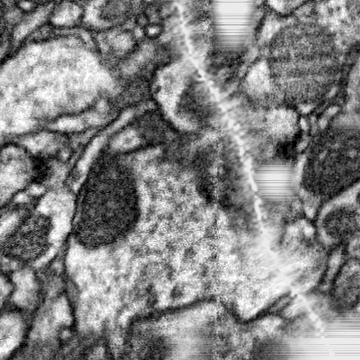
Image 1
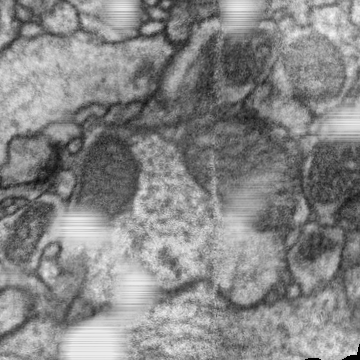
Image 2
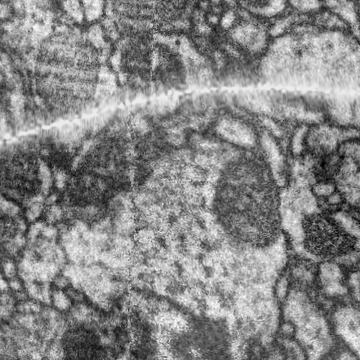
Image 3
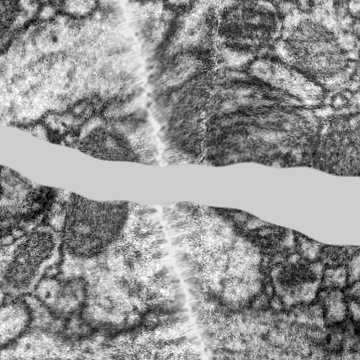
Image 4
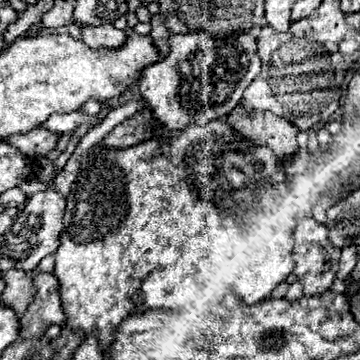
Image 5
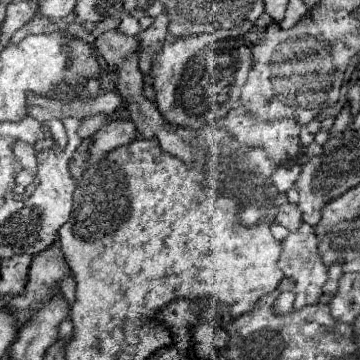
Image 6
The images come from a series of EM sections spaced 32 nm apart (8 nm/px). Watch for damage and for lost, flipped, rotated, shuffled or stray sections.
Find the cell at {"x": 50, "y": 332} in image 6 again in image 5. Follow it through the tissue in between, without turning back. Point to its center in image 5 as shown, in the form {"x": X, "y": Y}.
{"x": 46, "y": 309}

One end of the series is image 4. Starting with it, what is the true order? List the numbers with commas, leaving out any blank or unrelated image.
4, 2, 5, 1, 3, 6

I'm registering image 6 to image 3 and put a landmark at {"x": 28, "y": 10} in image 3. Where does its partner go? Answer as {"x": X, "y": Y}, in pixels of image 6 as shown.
{"x": 346, "y": 10}

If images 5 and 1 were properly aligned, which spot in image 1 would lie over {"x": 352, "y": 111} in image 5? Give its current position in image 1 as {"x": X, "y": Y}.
{"x": 353, "y": 93}

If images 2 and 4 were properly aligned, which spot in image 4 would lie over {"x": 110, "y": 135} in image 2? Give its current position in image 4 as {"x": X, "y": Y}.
{"x": 105, "y": 132}

